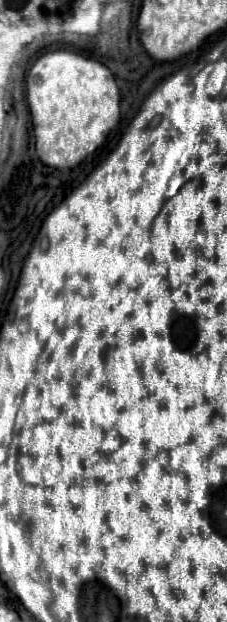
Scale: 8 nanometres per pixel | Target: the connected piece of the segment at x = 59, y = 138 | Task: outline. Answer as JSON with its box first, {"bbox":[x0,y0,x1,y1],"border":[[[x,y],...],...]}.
{"bbox":[26,50,120,168],"border":[[[54,50],[40,56],[28,72],[26,86],[36,154],[50,168],[76,168],[104,144],[120,120],[120,90],[112,72],[104,64],[76,52]]]}

